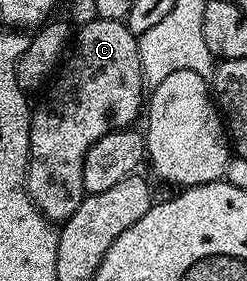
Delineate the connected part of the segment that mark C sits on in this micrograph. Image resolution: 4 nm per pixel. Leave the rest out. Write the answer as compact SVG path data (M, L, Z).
M91 18L81 29L76 29L71 54L72 50L73 57L69 56L63 64L66 72L48 85L49 97L35 104L29 117L29 165L25 171L25 188L34 206L45 215L46 220L54 222L69 220L87 195L83 186L83 158L87 158L87 150L91 150L91 146L99 142L103 134L112 132L114 128L130 127L140 112L142 115L143 101L147 96L137 37L129 29L128 23Z

